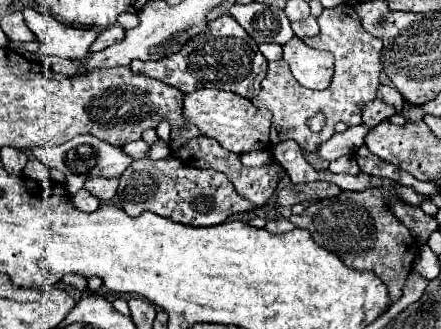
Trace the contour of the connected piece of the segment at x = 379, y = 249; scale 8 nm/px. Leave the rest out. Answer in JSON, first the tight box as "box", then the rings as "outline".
{"box":[291,189,419,303],"outline":[[[369,189],[361,193],[343,191],[339,199],[311,203],[303,215],[293,215],[291,223],[299,229],[309,229],[319,247],[335,253],[351,269],[373,271],[385,283],[391,303],[395,303],[401,299],[401,289],[413,269],[419,247],[409,229],[389,211],[387,199],[391,197],[393,193],[383,189]]]}

